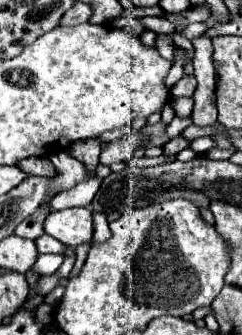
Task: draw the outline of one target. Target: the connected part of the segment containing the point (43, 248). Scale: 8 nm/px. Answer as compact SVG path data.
M46 233L38 237L34 243L38 247L38 253L62 253L64 251L64 245Z

